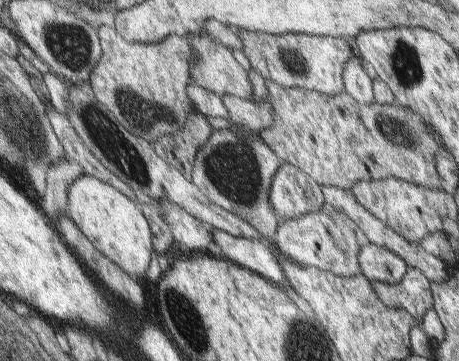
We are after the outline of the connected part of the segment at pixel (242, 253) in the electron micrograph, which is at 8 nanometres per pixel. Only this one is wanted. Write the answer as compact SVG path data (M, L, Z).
M211 228L211 231L220 255L279 285L286 279L276 250L265 240L236 237L221 229Z

